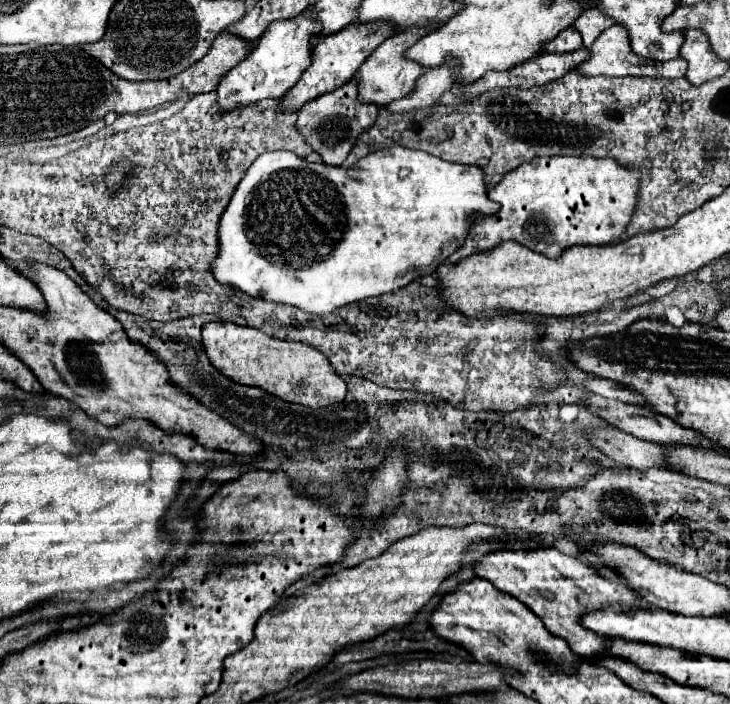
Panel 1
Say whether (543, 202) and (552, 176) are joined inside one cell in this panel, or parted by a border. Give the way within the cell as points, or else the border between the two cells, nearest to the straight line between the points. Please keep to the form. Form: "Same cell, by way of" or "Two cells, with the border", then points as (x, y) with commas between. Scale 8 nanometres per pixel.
Same cell, by way of (544, 200)

